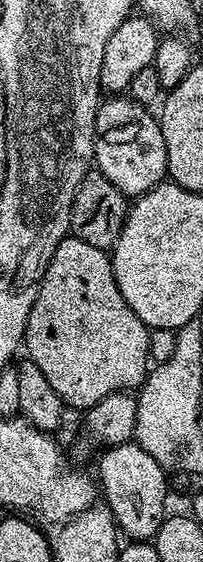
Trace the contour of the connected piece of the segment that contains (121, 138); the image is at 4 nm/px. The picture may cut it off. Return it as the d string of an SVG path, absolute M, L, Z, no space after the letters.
M111 95L100 104L99 108L95 110L95 160L94 164L97 166L98 172L105 175L105 179L109 179L109 183L113 183L113 187L117 187L117 191L121 191L123 196L128 199L134 199L148 193L153 187L162 185L167 177L167 156L165 155L165 135L161 135L161 127L159 126L156 114L148 106L139 105L132 101L127 95Z

